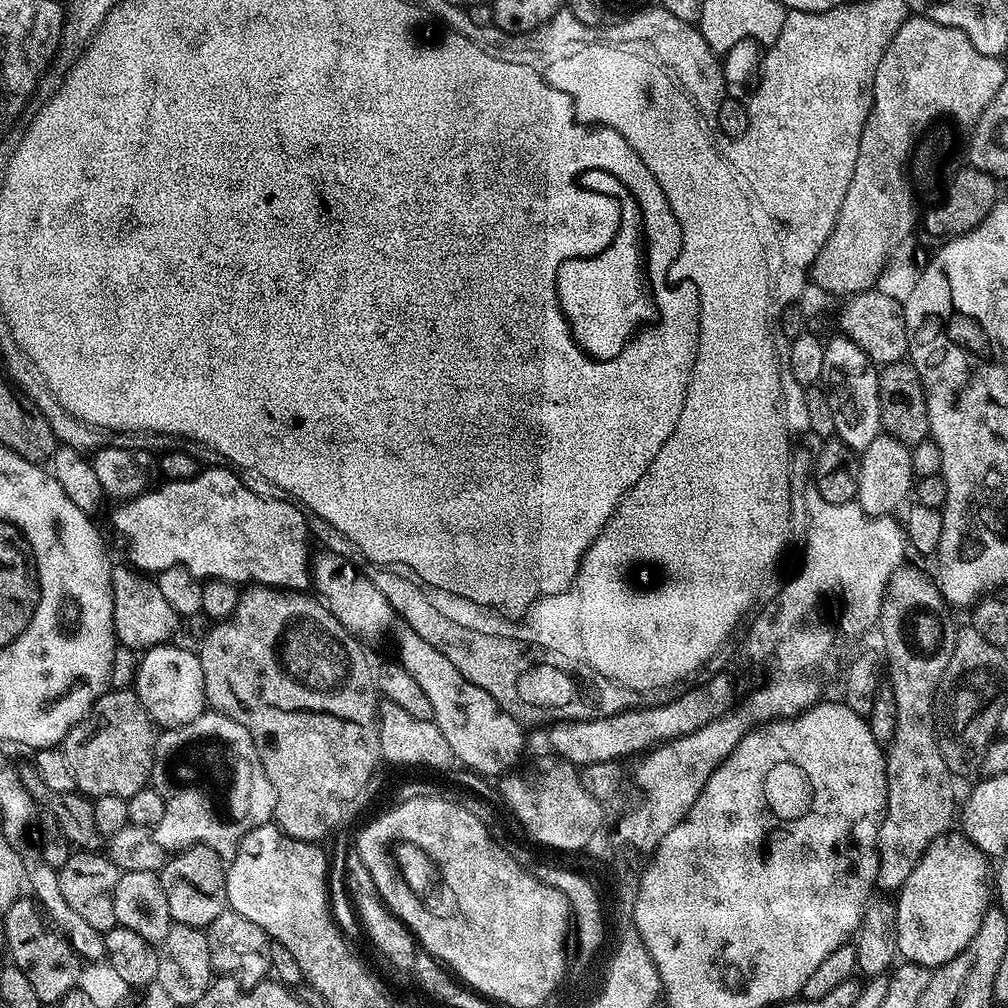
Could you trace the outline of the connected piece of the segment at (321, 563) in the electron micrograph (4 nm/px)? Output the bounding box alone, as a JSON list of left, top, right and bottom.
[310,550,397,638]

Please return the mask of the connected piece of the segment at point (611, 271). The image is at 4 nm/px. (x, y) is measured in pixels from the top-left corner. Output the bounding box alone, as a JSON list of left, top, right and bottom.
[556,238,658,360]

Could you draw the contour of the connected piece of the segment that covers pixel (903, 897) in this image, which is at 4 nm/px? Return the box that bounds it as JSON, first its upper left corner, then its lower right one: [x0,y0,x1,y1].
[896,831,994,969]

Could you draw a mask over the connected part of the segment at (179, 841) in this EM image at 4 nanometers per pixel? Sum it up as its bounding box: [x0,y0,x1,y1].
[151,710,276,862]

